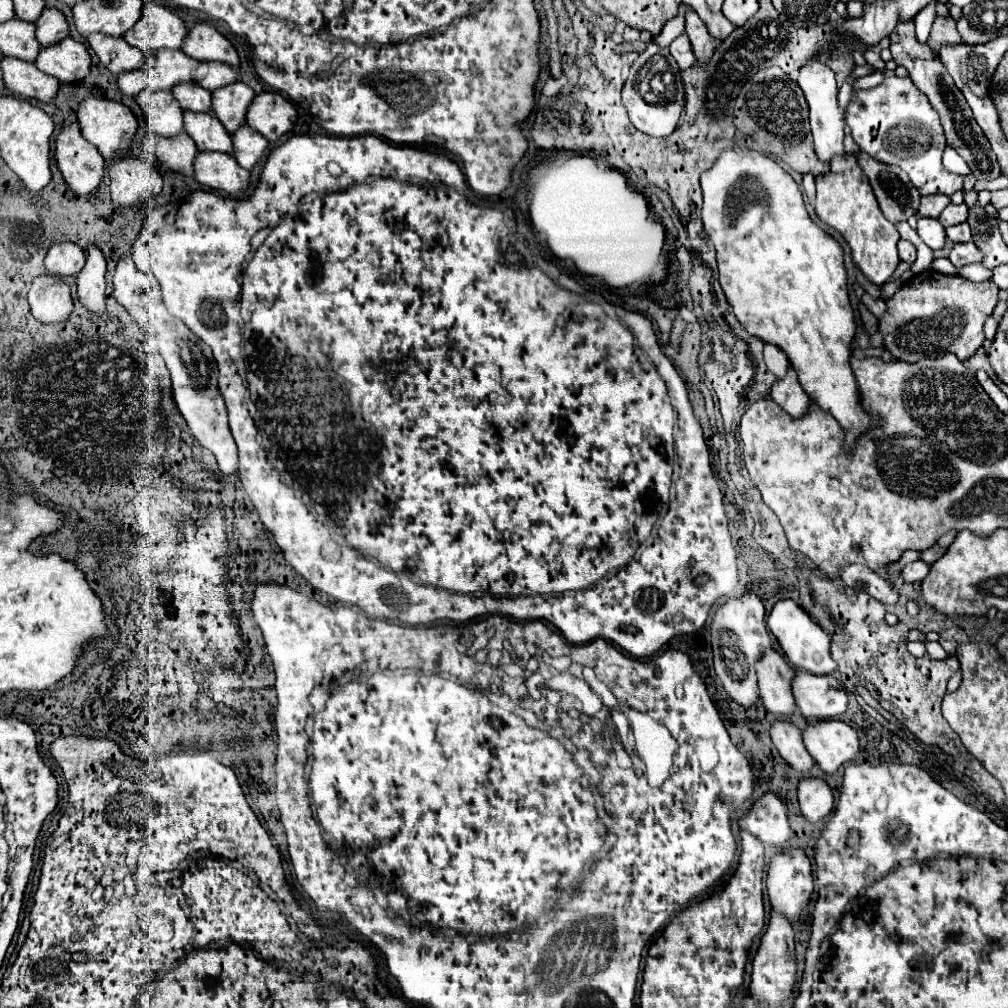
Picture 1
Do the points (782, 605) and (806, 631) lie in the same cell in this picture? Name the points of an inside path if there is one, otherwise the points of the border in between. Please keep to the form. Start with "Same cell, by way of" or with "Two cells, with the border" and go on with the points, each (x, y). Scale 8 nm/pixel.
Same cell, by way of (789, 622)

